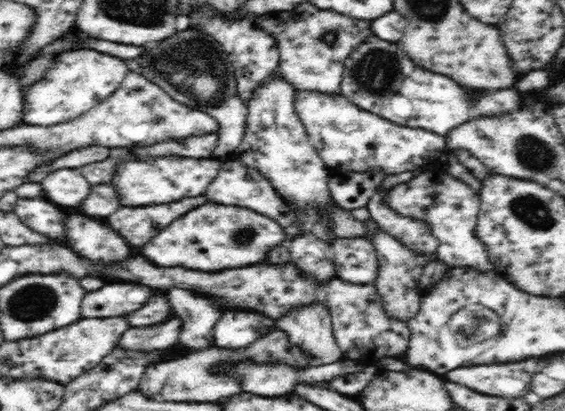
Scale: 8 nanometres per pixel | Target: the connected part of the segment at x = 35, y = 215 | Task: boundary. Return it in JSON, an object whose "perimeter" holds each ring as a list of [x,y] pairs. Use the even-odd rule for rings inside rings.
{"perimeter":[[[38,198],[36,200],[18,200],[16,214],[34,232],[44,234],[52,240],[62,238],[66,234],[66,228],[64,228],[66,216],[58,206],[54,206],[50,202],[44,202]]]}

